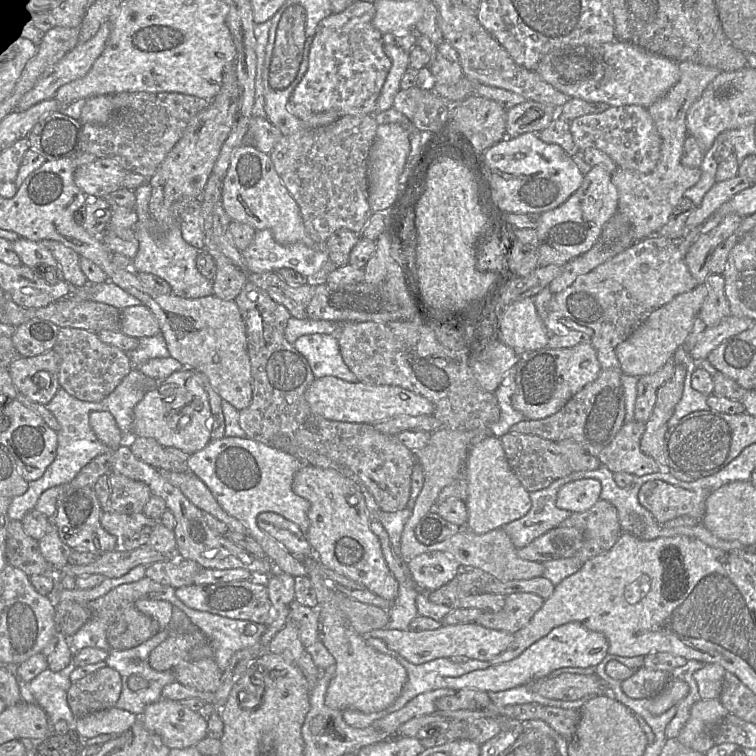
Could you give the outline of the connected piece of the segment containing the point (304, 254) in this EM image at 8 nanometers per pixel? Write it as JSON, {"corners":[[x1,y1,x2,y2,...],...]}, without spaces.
{"corners":[[269,229,256,231,252,243,241,253,247,273,275,272,288,268,310,277,330,260,323,246,308,246,302,242,282,245,274,239]]}

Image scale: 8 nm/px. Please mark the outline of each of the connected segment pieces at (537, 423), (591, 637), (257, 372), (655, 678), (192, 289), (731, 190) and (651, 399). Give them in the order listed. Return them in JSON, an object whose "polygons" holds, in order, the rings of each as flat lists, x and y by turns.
{"polygons":[[[604,369,598,378,575,394,557,413,540,420,523,420,513,425,512,434,535,435,553,442,574,440,587,453,597,457,614,439,624,423,625,397,620,369]],[[579,622,558,626,539,641,532,644,515,659,487,669,476,670,457,678,445,678,445,687,455,691,472,688,483,692,500,692,523,686,547,677,551,672,564,667,596,667,608,654,609,643,605,635,587,629]],[[250,281,246,282,235,303,245,324,251,367,252,401,247,408,239,411,239,425,246,437,264,444,270,444,275,436,288,437,293,444,325,455,346,467,352,477,372,494,381,511,395,512,406,508,411,490,411,475,416,464,415,452,402,444,395,435,381,433,371,424,332,421,313,413,305,399,305,393,315,376,307,359,284,335,291,318,290,312]],[[641,667,621,682,621,688,632,699,652,699,667,686,671,678,671,673]],[[145,183,135,189,134,194,136,197,137,222,133,229,139,243,139,249,132,260,131,270,136,274,144,272,160,277,169,284,172,294,182,298,196,299,213,295,213,280,206,279,198,271,196,257,199,250,183,239,180,221,176,221,165,230,155,223,149,212,151,197,149,183]],[[740,175,715,183,705,194,700,206,696,207,687,219,686,231,690,231,703,224,721,205,751,185,752,183,747,178]],[[673,357,657,372,639,378,637,382,637,398,634,420,646,423,651,416,657,400,657,392,674,374]]]}

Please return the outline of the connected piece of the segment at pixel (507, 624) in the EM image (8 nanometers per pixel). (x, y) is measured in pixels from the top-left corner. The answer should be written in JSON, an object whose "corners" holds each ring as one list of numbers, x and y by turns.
{"corners":[[512,593,506,595,505,604,500,611,483,612,475,623,514,634,532,619,543,603,544,599,534,593]]}

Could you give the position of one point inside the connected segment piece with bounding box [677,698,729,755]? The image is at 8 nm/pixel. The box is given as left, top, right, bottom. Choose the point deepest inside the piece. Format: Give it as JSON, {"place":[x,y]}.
{"place":[697,734]}

